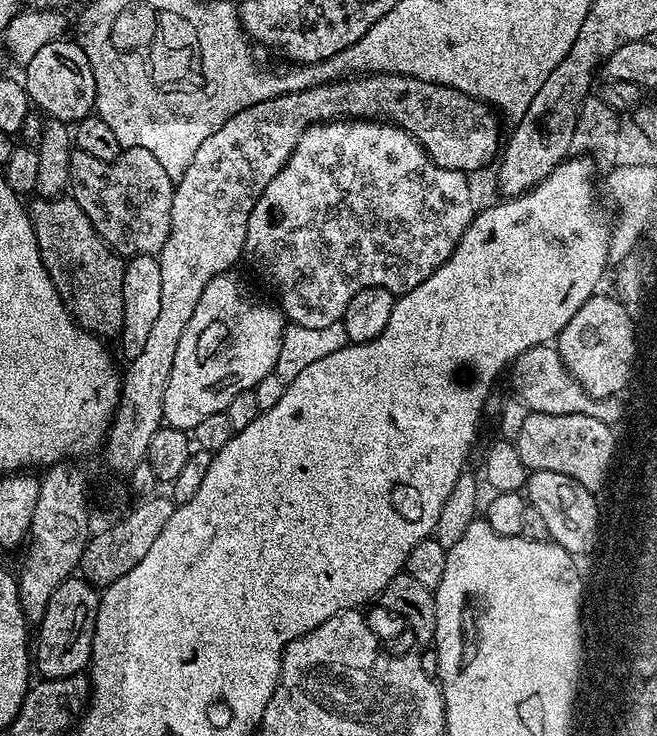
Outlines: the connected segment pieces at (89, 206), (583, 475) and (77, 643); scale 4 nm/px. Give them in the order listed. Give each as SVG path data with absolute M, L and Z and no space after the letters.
M125 148L116 160L102 162L85 152L70 154L70 196L82 206L94 230L121 258L156 256L170 234L174 182L150 150Z
M529 411L514 443L528 472L554 470L554 474L566 474L566 478L574 478L574 482L596 494L605 487L618 452L618 439L612 431L613 425L581 413L554 417Z
M83 578L63 580L50 594L46 614L34 632L34 668L46 680L79 676L91 665L94 626L101 593Z

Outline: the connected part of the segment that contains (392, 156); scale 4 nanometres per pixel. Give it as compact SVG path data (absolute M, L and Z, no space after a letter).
M337 118L325 120L323 124L311 124L302 134L302 138L298 138L298 146L294 146L282 170L278 170L278 174L270 178L270 186L262 190L262 198L254 202L254 210L246 226L244 250L247 259L252 259L272 279L272 284L276 287L277 294L280 295L278 307L291 323L311 328L341 323L350 298L354 298L358 290L384 288L393 294L403 294L414 290L414 286L426 282L426 278L430 278L430 274L434 274L438 266L448 261L474 215L472 188L468 185L468 180L469 177L463 172L438 166L429 158L423 146L397 124L389 124L383 120L354 120L351 118Z

